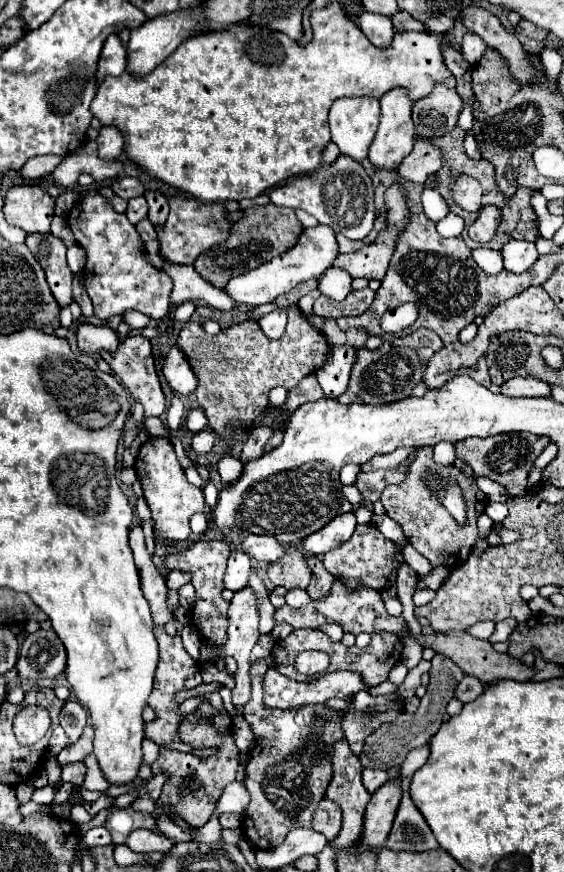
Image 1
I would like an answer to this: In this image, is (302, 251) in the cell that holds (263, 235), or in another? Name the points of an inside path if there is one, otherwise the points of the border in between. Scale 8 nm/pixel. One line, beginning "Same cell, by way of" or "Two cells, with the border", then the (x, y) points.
Two cells, with the border (224, 289), (231, 278), (247, 274), (248, 271), (254, 270), (265, 264), (265, 262), (272, 260), (278, 253), (290, 250), (297, 243), (304, 228)

